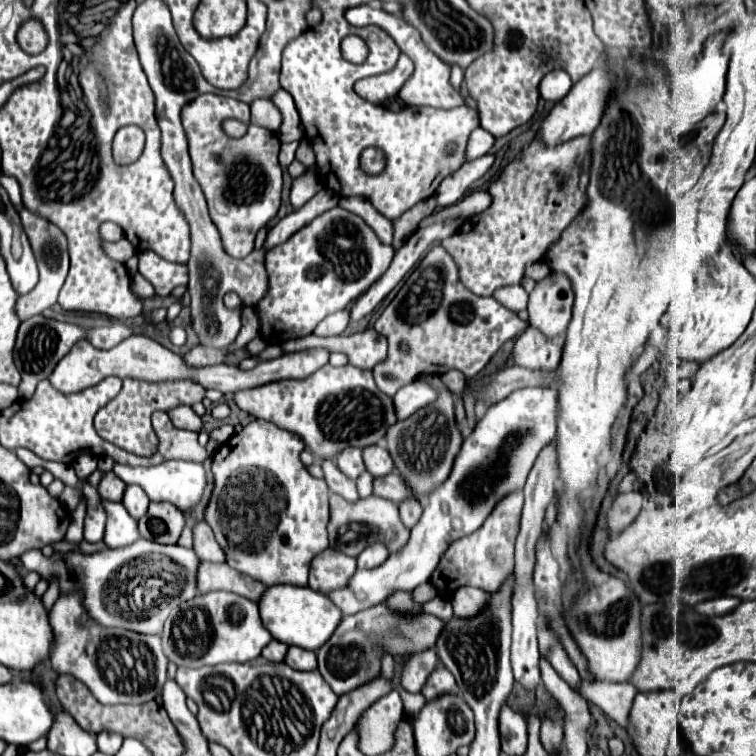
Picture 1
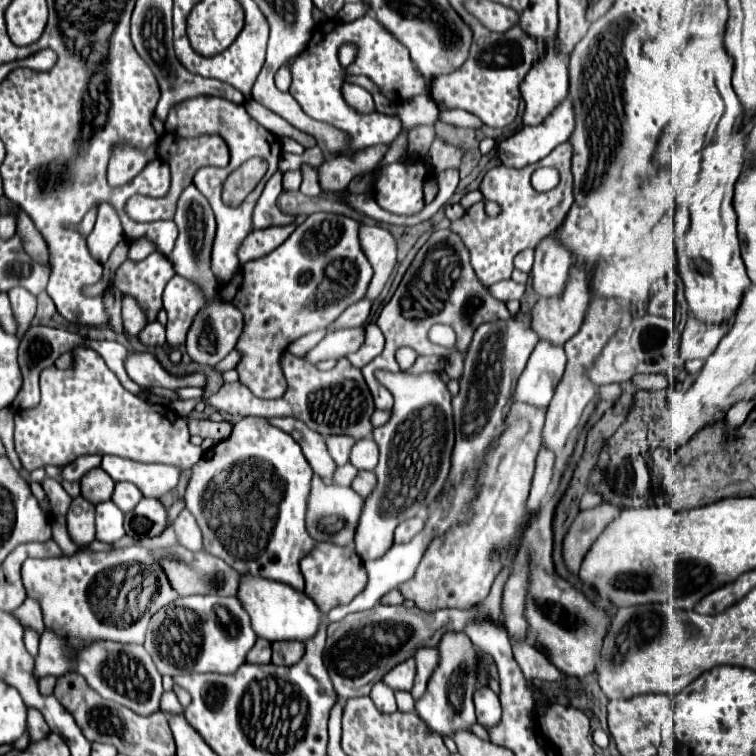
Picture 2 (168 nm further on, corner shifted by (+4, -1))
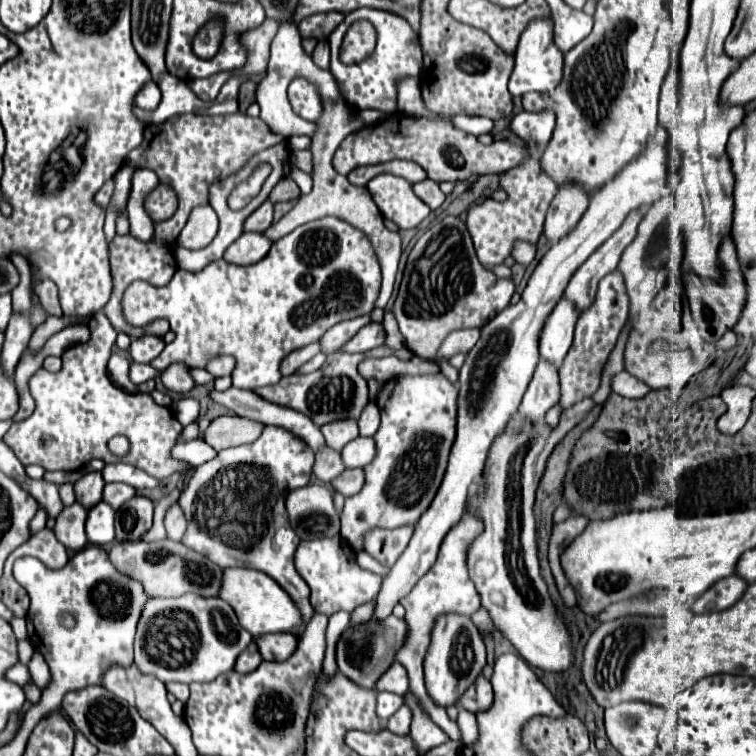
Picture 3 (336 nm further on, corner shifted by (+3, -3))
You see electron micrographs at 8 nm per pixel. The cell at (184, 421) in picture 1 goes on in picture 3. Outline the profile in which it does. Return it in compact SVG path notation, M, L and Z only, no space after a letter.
M219 416L205 430L205 440L209 446L213 446L219 452L219 450L225 450L231 446L255 442L259 438L259 434L263 432L263 428L265 428L263 424L251 422L249 418Z

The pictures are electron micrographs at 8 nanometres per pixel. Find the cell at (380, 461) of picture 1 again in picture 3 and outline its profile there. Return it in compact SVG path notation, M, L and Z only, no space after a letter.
M355 438L341 450L343 464L347 468L363 468L375 458L375 442L373 438Z

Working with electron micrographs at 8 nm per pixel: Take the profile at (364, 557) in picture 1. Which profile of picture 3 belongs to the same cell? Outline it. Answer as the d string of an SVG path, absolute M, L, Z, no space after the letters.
M441 372L391 378L383 384L383 394L375 402L381 410L381 426L373 436L377 448L375 460L363 468L363 490L345 498L341 512L341 538L355 552L363 550L363 534L369 528L417 524L439 490L455 440L457 388Z

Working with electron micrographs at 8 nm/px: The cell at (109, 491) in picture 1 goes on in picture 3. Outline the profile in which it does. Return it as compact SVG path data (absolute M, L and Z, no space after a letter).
M89 472L83 478L79 478L75 482L75 498L83 508L93 508L97 502L101 502L101 494L103 494L103 478L101 472Z

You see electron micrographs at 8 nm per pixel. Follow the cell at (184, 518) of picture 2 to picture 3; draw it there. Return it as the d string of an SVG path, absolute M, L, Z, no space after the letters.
M173 504L167 508L165 512L165 530L167 530L167 538L171 540L181 540L187 528L187 520L183 516L183 510L179 508L179 504Z

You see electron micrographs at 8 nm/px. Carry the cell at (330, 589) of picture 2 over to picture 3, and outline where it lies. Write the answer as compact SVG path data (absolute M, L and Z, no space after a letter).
M341 536L303 540L295 554L295 568L311 588L311 604L315 612L323 612L327 616L339 610L353 612L357 606L375 600L375 594L381 588L381 578L357 566L351 546Z

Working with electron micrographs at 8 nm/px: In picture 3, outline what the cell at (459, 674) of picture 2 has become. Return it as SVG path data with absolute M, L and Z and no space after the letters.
M443 614L443 616L435 618L435 626L431 630L431 642L429 642L427 658L425 658L423 666L425 666L425 686L431 694L431 698L439 706L453 704L453 694L455 694L455 704L457 704L457 698L467 690L467 686L471 686L475 682L475 678L479 676L479 672L485 664L487 664L485 644L469 616L461 616L461 614L445 616Z

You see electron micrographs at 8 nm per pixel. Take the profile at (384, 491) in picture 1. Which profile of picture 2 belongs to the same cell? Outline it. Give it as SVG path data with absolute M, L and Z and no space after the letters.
M358 472L358 476L352 482L352 490L356 490L362 498L370 496L370 492L374 492L374 484L376 484L376 476L374 472Z

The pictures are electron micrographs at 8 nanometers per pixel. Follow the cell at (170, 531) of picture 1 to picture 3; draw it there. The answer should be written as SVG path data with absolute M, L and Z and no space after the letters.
M135 496L125 502L115 514L115 536L119 542L141 540L151 528L153 502L147 496Z

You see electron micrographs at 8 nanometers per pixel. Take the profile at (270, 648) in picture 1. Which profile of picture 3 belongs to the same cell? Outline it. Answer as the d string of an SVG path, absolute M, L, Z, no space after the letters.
M251 642L251 646L247 646L247 650L243 650L243 654L239 654L239 662L235 662L235 670L239 674L247 674L249 670L255 670L255 666L261 664L261 656L257 646Z

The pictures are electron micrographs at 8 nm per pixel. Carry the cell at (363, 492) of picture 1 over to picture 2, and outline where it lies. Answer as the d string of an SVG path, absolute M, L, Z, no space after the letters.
M346 464L346 466L340 466L340 468L336 470L334 480L336 480L336 484L340 484L340 486L350 486L356 474L358 474L358 468L354 468L352 464Z

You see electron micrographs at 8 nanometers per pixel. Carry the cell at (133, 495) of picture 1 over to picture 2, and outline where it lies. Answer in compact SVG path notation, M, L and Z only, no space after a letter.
M118 482L112 494L112 502L122 510L122 512L132 512L136 504L142 500L142 492L130 484L130 482Z

